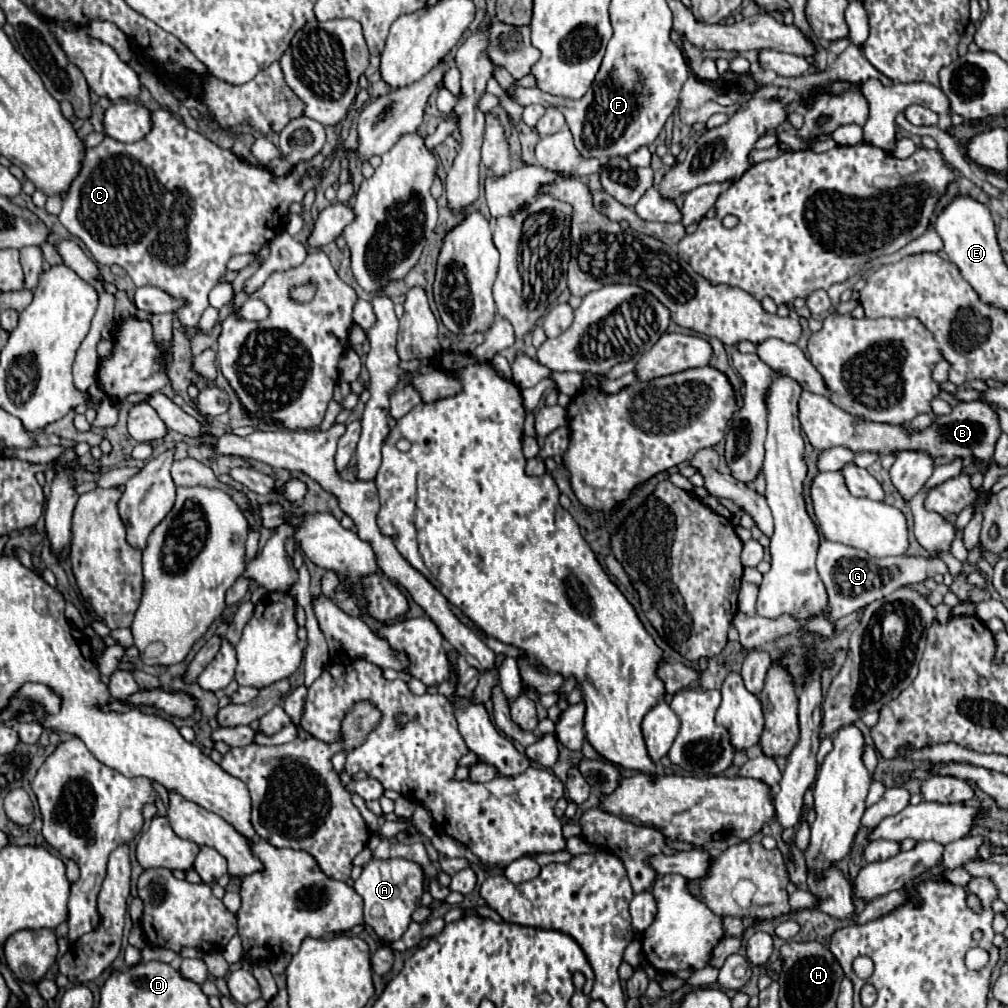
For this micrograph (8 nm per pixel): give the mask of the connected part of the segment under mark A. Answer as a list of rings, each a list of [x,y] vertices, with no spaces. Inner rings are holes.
[[[386,859],[370,861],[364,865],[362,875],[356,879],[354,889],[364,899],[364,921],[374,929],[374,933],[386,941],[396,941],[408,929],[412,913],[420,905],[424,893],[424,871],[418,863],[408,859]]]

